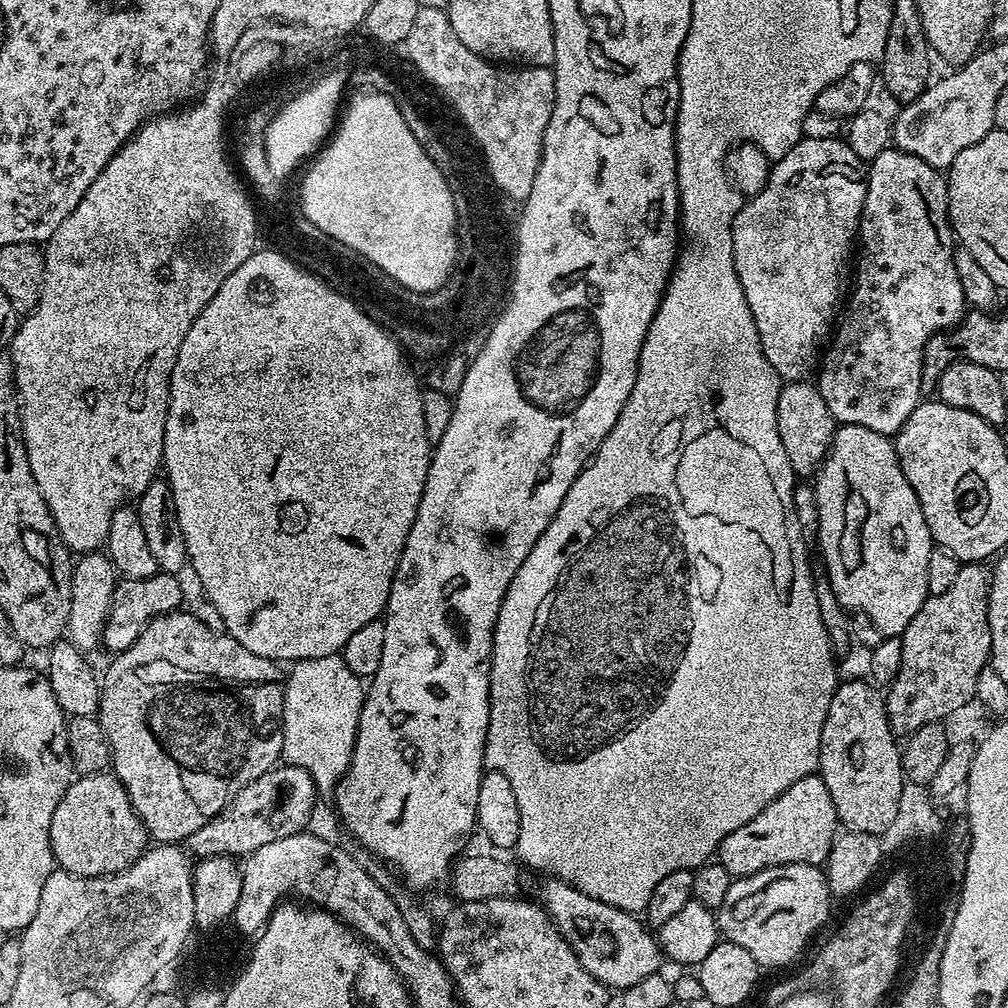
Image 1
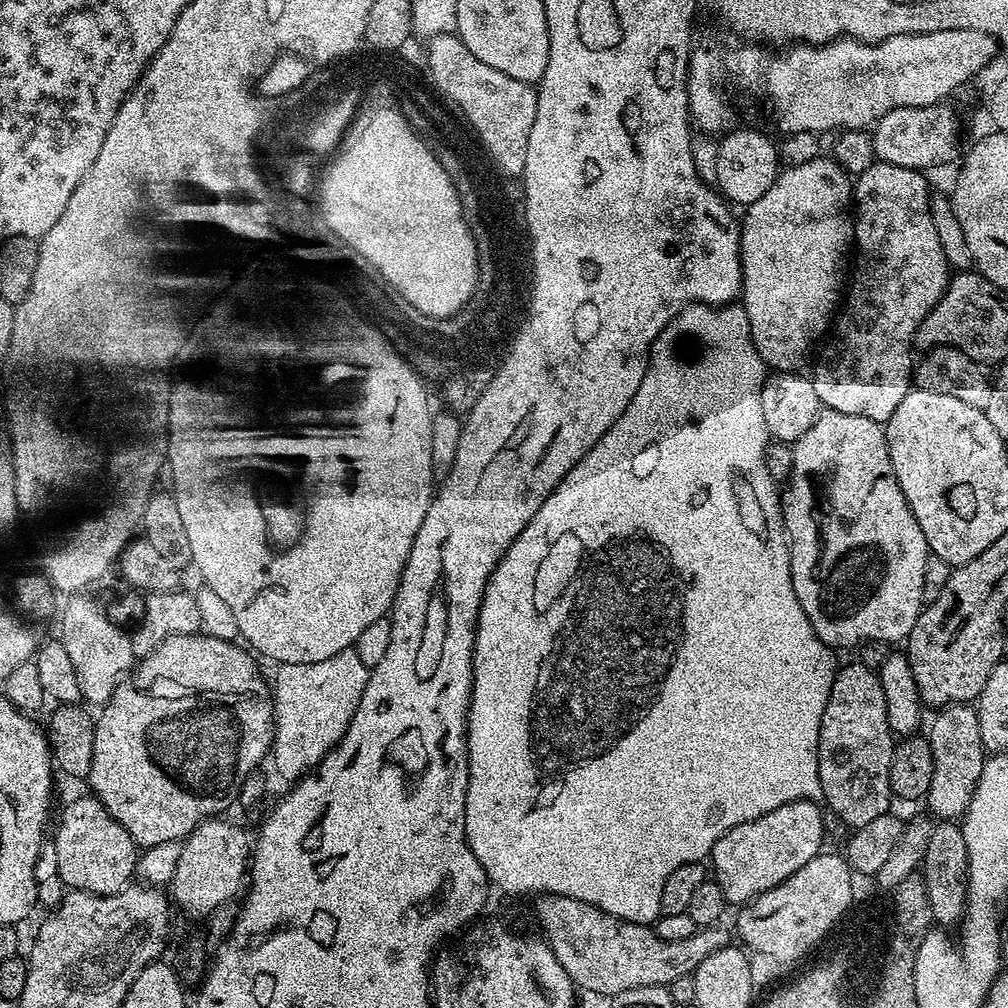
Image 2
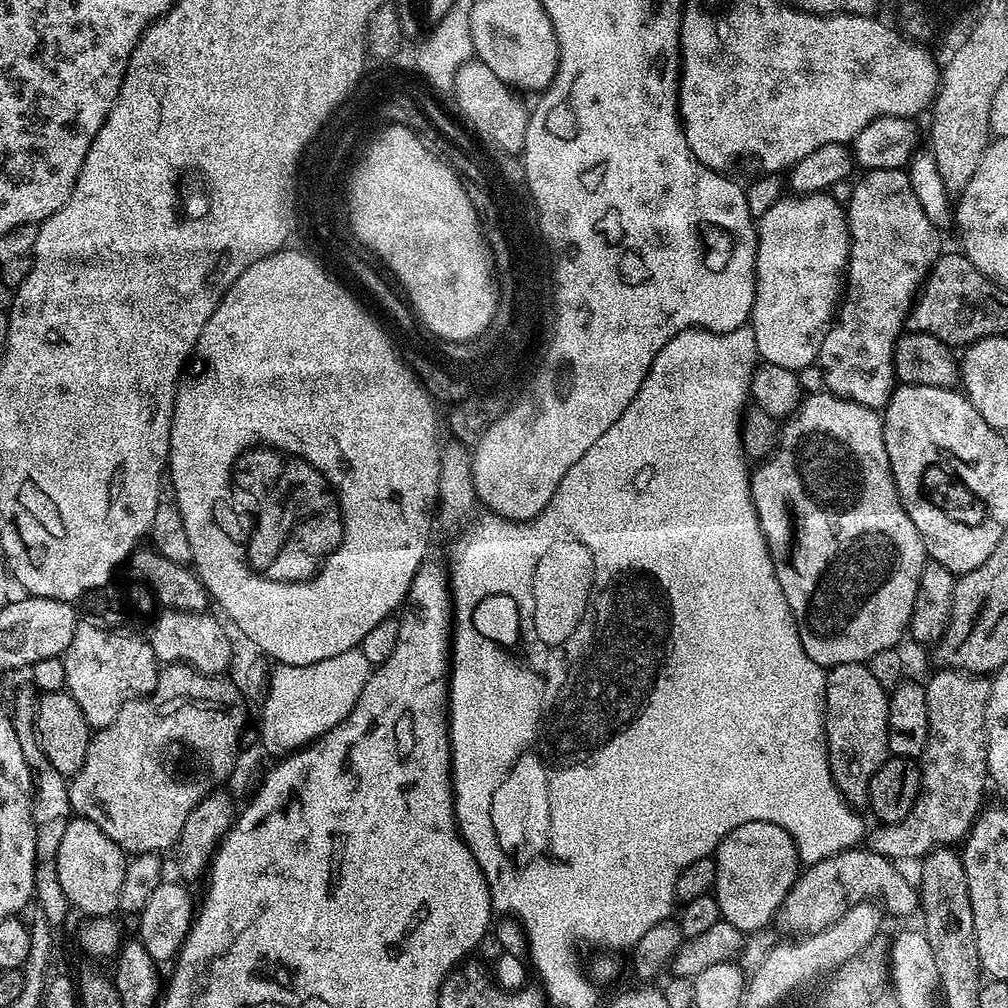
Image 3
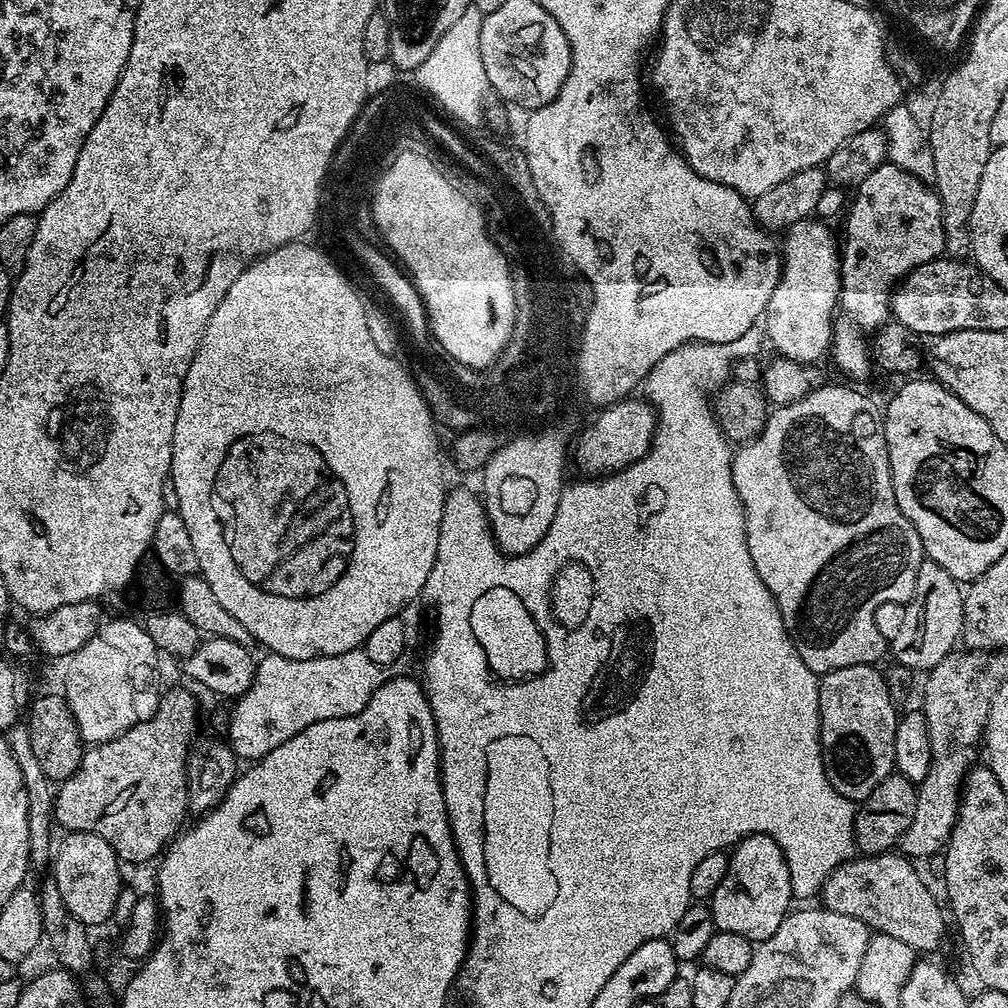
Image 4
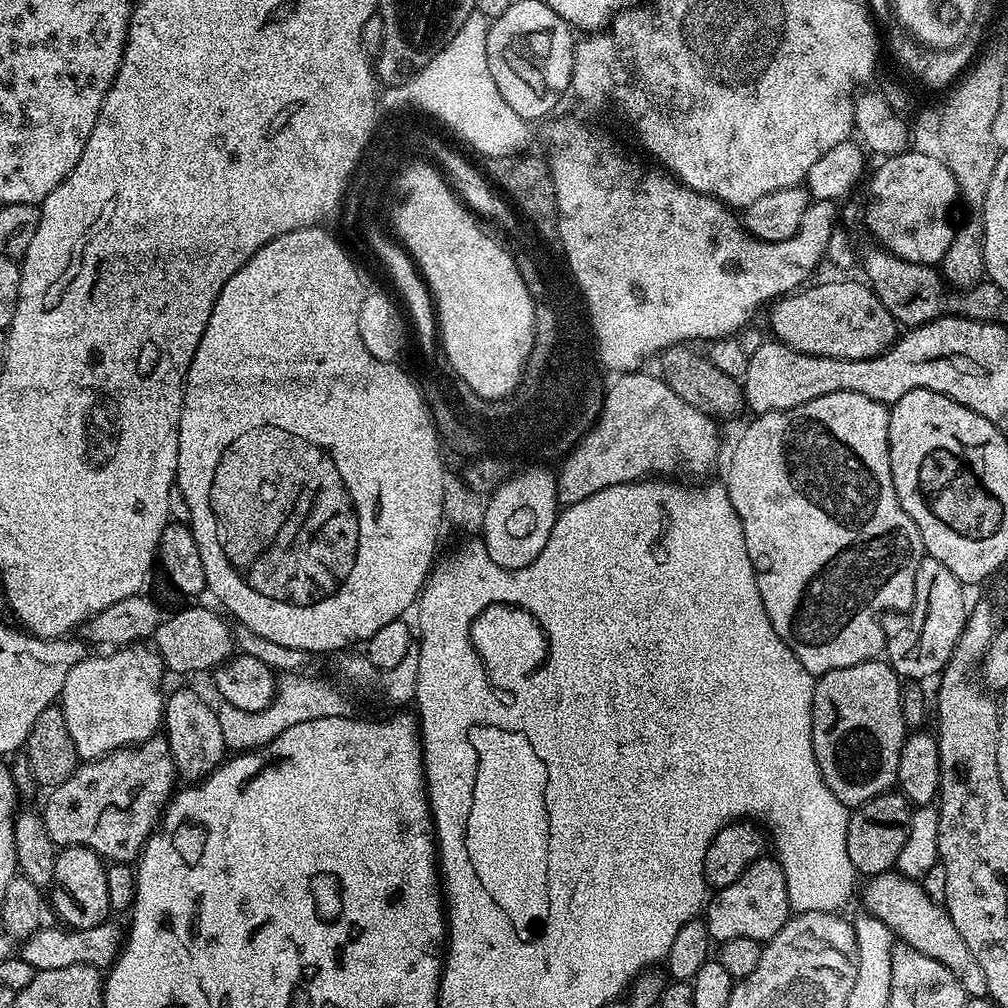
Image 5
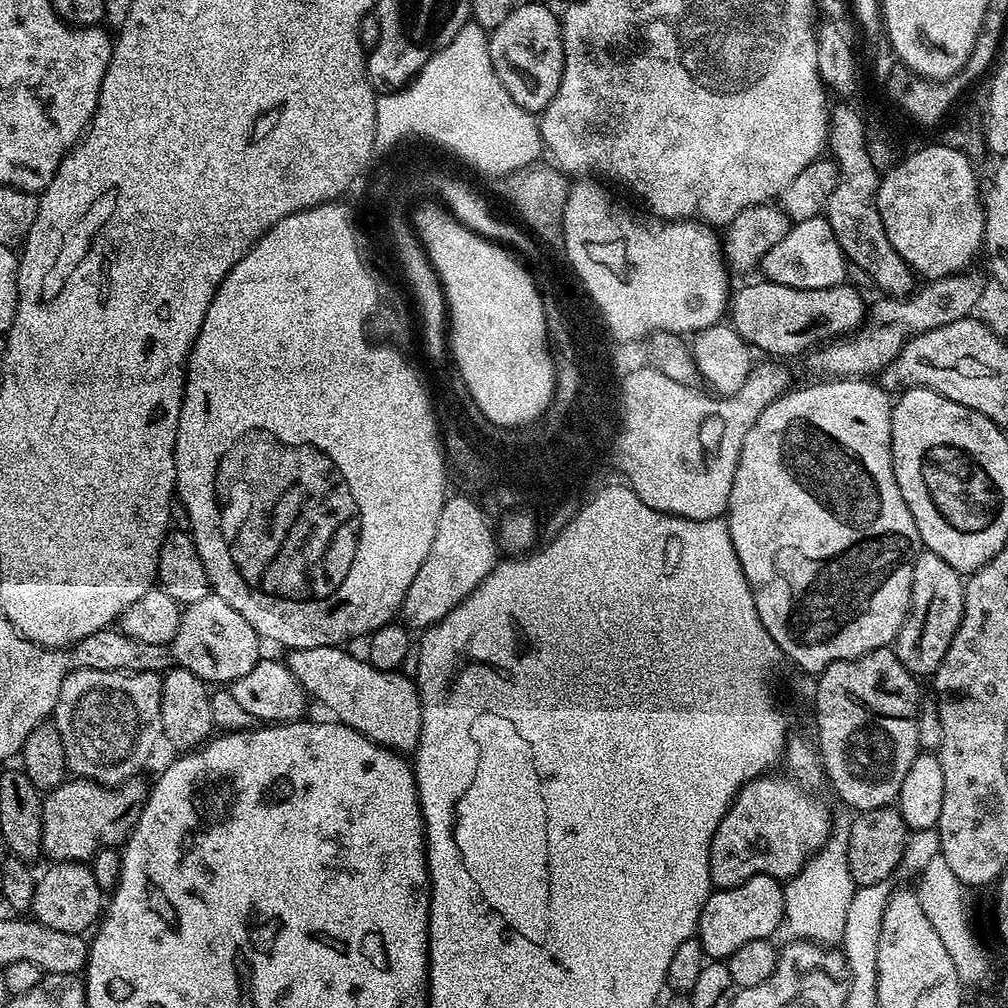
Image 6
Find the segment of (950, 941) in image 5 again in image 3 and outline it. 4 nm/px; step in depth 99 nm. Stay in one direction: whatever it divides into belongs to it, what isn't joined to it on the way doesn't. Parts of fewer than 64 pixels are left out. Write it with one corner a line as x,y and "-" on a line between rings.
869,848
848,849
823,859
822,862
809,865
801,871
783,900
776,915
777,923
780,922
786,931
784,933
792,936
820,933
854,906
879,900
880,897
883,902
881,905
888,914
890,912
894,916
908,916
912,913
915,915
919,909
917,887
897,868
899,867
893,861
874,854

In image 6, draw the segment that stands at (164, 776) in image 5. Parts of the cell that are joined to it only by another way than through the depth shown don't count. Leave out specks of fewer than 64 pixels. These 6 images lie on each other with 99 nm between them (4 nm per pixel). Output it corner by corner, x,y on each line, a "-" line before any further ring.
68,778
43,797
42,852
52,862
88,862
104,848
119,849
144,809
150,788
140,778
109,786

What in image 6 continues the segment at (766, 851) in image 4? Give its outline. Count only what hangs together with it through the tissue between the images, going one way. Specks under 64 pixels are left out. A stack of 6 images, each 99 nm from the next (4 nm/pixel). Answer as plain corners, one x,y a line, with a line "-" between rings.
755,876
733,888
713,891
706,906
702,906
696,930
705,957
724,962
746,942
775,937
776,927
783,924
784,884
772,876

